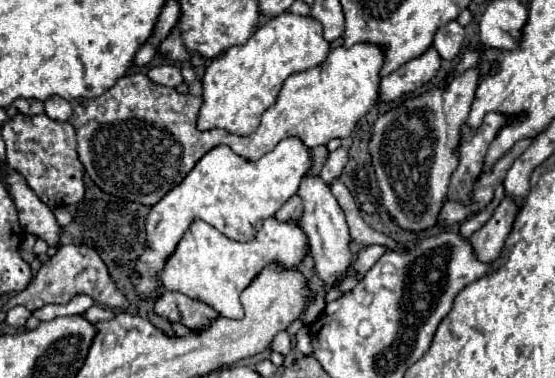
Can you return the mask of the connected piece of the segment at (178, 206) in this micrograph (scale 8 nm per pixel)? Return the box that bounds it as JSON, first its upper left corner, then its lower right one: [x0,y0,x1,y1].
[134,137,312,299]

